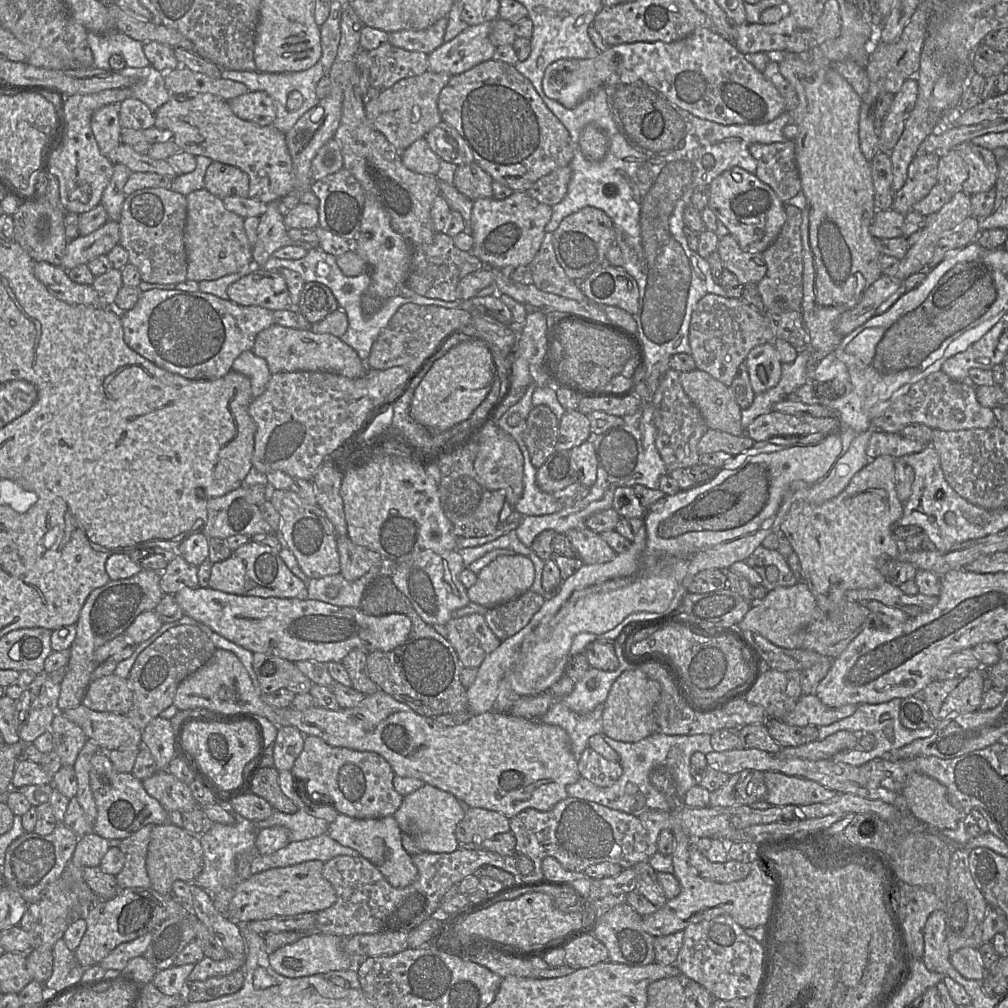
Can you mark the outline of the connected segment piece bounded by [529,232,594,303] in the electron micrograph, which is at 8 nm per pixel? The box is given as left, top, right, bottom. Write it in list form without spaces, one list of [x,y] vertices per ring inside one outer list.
[[[546,232],[541,247],[529,265],[533,284],[540,290],[581,303],[591,302],[559,264],[554,250],[554,233]]]

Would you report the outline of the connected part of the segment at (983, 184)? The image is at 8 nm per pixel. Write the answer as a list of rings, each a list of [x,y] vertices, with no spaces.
[[[971,141],[954,147],[963,158],[968,177],[962,185],[962,191],[971,196],[979,192],[993,189],[998,172],[997,162],[993,152]]]

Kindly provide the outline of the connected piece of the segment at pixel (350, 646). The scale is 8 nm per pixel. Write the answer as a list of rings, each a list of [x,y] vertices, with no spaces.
[[[184,587],[174,596],[184,615],[210,627],[231,642],[253,653],[271,654],[293,663],[304,660],[321,663],[341,662],[354,649],[366,652],[391,651],[406,641],[412,627],[410,618],[404,614],[391,613],[373,616],[360,608],[340,607],[319,600],[239,596],[210,587]]]

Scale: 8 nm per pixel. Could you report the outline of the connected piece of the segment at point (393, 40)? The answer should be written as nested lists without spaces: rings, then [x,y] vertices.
[[[446,16],[424,30],[401,30],[389,33],[388,43],[392,47],[429,55],[444,43],[447,23]]]

